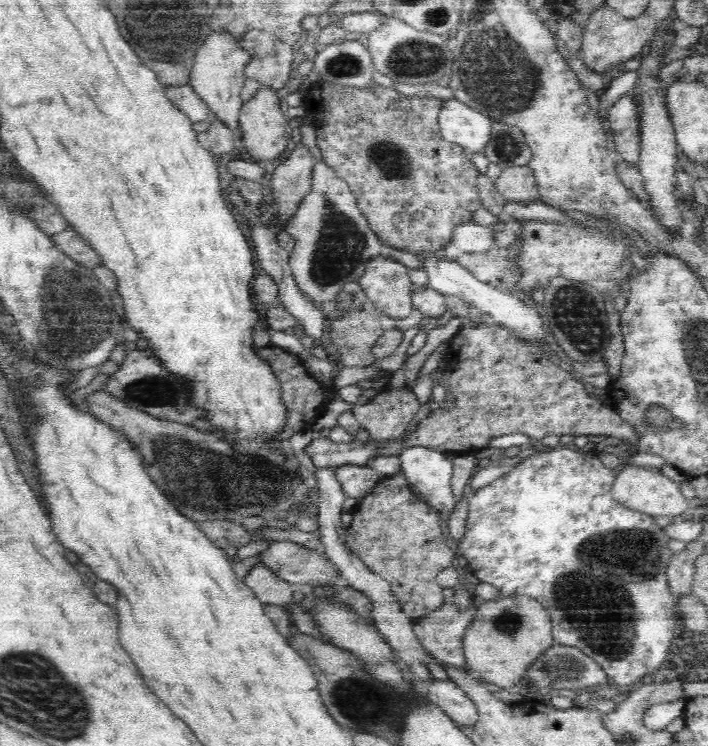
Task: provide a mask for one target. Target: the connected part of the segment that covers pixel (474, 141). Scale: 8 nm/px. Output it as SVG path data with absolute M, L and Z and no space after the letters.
M458 99L443 104L439 127L444 139L463 146L472 154L482 153L491 139L493 120Z

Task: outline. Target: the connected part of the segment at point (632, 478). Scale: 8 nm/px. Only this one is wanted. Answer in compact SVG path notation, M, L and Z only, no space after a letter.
M630 463L614 479L611 493L616 500L625 504L628 508L634 508L654 516L668 516L678 519L689 514L688 499L680 491L679 483L664 476L660 467L645 468L642 465L637 466Z

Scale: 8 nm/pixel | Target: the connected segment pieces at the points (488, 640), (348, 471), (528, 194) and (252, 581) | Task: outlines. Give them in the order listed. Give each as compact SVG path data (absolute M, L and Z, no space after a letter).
M527 593L500 594L492 600L481 601L475 607L475 622L464 637L467 660L474 670L468 672L483 683L492 683L499 689L509 689L524 674L524 666L529 664L548 645L555 643L553 619L543 605L543 601Z
M338 464L335 477L348 497L365 497L382 478L368 464Z
M529 165L503 169L494 181L498 192L507 202L530 204L538 200L538 194L533 186L532 169Z
M257 565L252 568L241 580L254 591L257 599L265 605L286 605L293 600L295 585L274 576L272 571L264 566Z

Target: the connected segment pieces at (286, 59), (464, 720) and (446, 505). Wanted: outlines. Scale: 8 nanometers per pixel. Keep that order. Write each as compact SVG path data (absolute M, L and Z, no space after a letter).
M280 38L274 42L272 54L257 55L245 66L246 78L259 81L263 87L279 91L290 78L295 48Z
M436 679L432 681L427 693L460 727L471 727L479 722L476 705L451 680Z
M412 447L401 452L399 457L402 459L401 470L406 473L415 495L440 512L450 513L457 498L451 485L455 466L454 461L448 458L448 453L428 447Z

